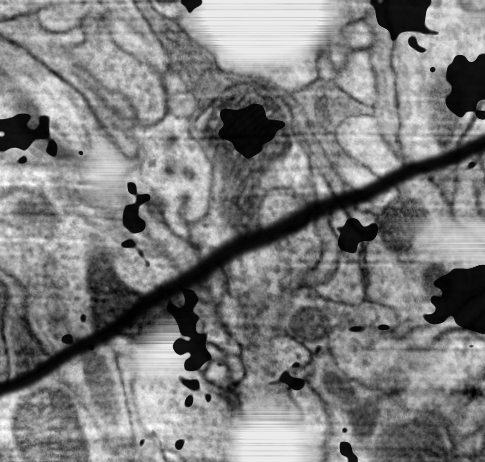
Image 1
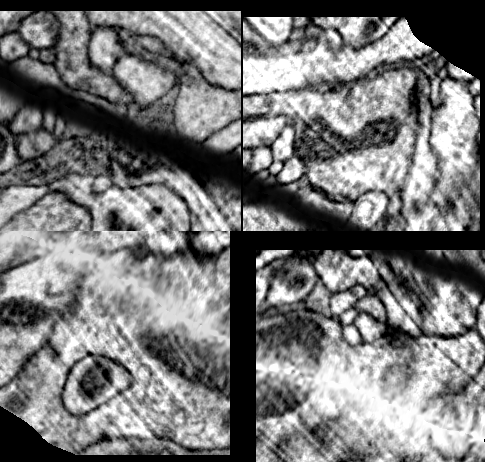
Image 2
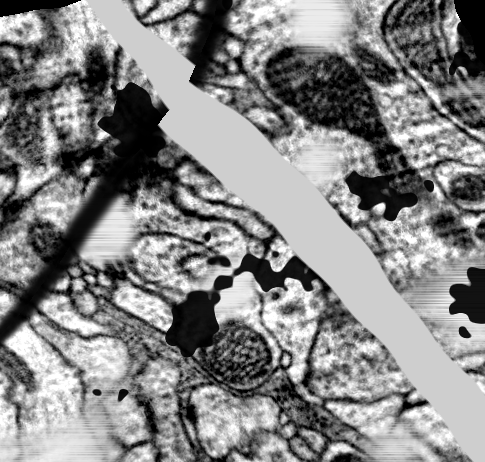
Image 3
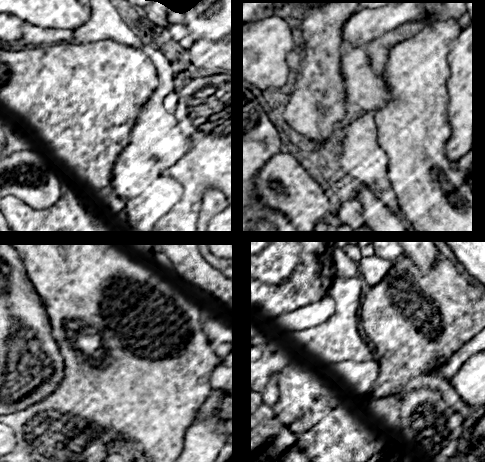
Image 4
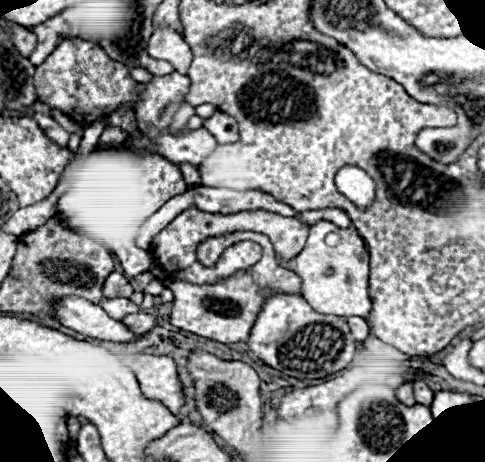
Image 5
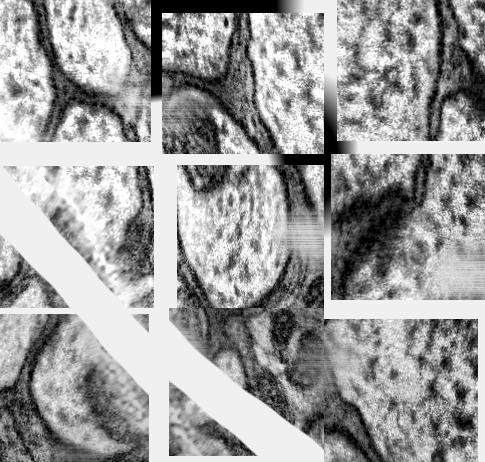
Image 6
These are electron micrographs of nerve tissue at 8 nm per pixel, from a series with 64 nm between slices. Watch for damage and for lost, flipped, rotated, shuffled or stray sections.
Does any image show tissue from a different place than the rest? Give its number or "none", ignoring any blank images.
6

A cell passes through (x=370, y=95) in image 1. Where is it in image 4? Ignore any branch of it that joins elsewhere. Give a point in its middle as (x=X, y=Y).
(x=362, y=88)

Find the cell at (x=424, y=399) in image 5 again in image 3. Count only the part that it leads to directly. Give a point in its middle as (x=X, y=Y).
(x=314, y=439)

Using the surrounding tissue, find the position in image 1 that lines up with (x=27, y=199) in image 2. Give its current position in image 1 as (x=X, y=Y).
(x=147, y=45)

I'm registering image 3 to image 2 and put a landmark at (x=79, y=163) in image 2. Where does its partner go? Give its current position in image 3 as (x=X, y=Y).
(x=289, y=390)

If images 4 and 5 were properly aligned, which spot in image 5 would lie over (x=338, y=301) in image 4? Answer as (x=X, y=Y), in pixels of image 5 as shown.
(x=133, y=250)

